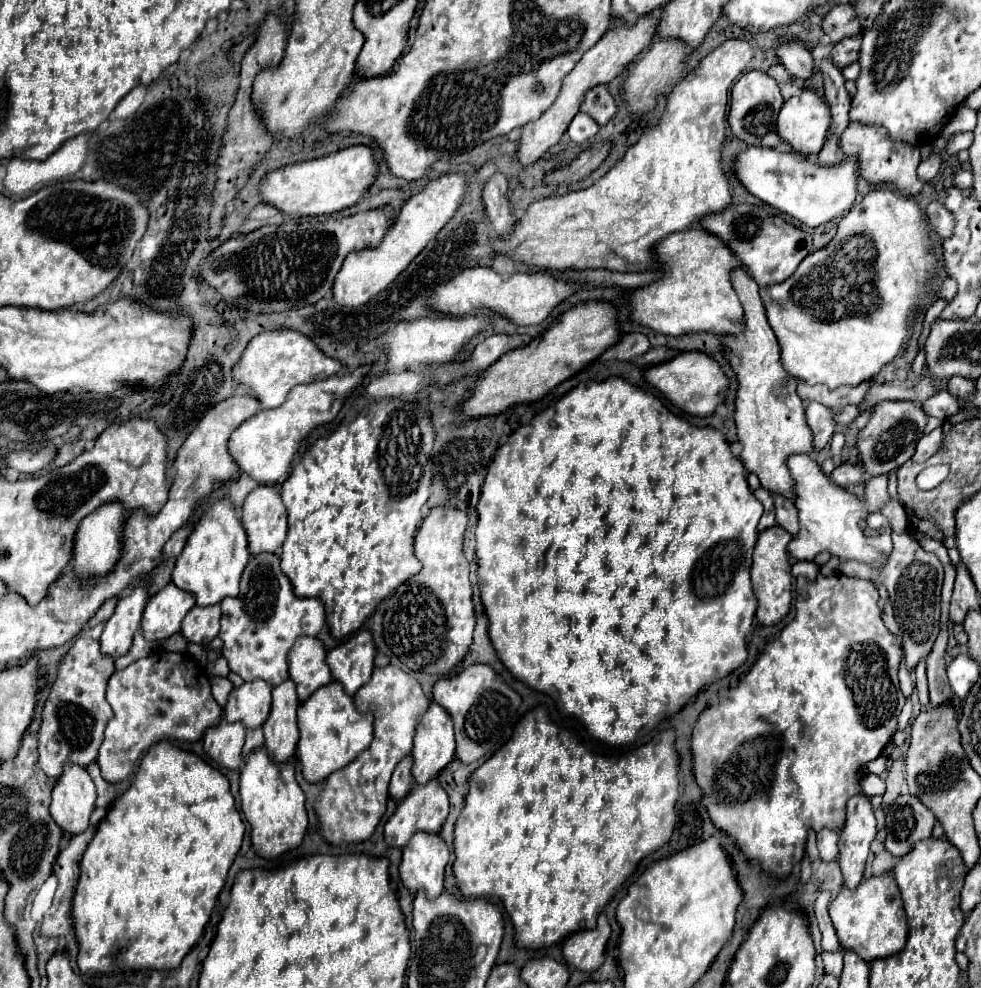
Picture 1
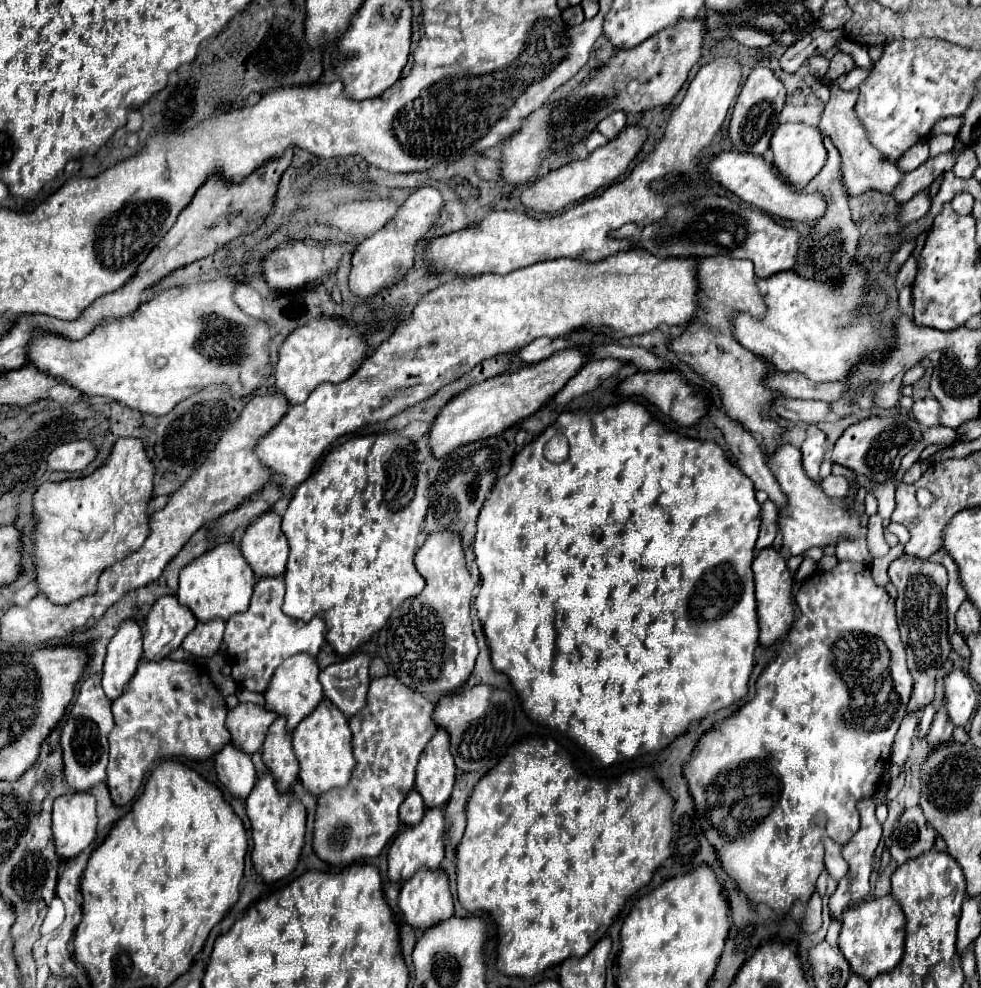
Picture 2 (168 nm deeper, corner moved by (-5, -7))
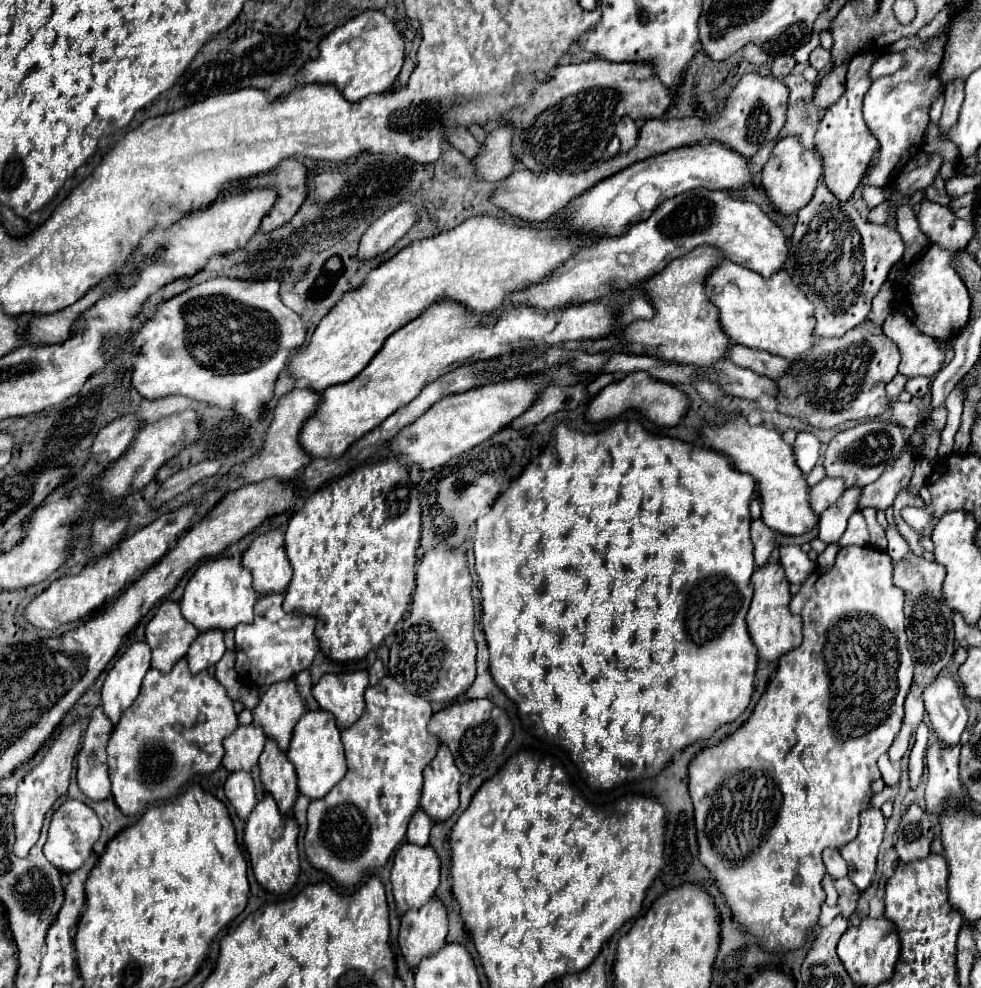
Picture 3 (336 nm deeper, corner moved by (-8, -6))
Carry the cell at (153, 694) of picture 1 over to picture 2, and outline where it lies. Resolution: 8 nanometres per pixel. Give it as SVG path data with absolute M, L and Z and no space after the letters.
M163 659L137 667L127 691L113 701L115 727L109 733L107 787L117 807L127 805L139 791L149 771L171 757L205 761L219 753L231 735L225 727L227 703L201 665Z

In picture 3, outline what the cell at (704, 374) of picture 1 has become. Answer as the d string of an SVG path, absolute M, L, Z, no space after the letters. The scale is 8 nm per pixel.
M632 372L632 374L626 374L622 380L612 382L604 390L600 390L596 394L596 398L592 400L586 416L592 422L600 422L604 418L614 418L630 408L642 410L652 422L656 422L660 426L676 426L686 416L686 412L690 408L690 398L688 398L688 394L674 388L666 380L656 380L648 372Z

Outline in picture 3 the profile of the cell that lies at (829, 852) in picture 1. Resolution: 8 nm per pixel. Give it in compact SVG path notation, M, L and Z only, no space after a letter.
M836 848L824 850L824 866L826 866L826 872L836 880L846 878L846 874L848 874L848 866L846 866L840 850L836 850Z

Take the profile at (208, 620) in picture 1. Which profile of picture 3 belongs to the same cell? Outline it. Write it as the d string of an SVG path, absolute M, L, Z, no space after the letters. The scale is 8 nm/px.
M208 630L200 632L198 638L190 644L188 650L188 666L192 672L202 672L208 666L214 666L224 654L224 632L222 630Z

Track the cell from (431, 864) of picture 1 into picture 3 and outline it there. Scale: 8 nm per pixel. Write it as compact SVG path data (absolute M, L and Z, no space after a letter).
M432 896L424 906L404 912L400 922L398 944L412 968L418 966L422 956L434 954L446 942L448 912L438 896Z

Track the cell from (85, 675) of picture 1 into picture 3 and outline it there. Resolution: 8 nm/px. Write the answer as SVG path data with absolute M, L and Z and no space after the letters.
M98 704L92 710L88 728L82 738L82 746L76 754L78 786L90 800L104 800L112 794L108 778L108 756L106 756L106 744L112 734L110 724L112 724L110 718Z

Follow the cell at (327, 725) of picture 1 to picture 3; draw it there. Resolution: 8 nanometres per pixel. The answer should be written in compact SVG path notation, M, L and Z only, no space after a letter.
M322 708L306 712L294 726L294 736L288 748L288 758L296 766L300 792L312 800L324 798L346 774L344 746L340 740L336 718L332 714L326 714L326 710Z

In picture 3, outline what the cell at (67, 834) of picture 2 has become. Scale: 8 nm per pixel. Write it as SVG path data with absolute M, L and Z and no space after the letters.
M66 800L54 814L48 830L48 840L44 844L46 858L62 872L74 872L92 852L92 844L100 836L100 820L96 812L80 800Z

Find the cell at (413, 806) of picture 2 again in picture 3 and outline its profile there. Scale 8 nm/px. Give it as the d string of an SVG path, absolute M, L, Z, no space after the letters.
M418 808L416 814L412 816L410 824L408 824L408 832L406 832L406 840L414 842L414 844L428 844L428 836L430 836L430 828L432 828L432 818Z

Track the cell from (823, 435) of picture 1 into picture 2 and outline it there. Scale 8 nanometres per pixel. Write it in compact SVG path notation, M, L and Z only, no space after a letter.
M811 425L807 427L807 437L801 445L801 453L803 453L803 469L805 473L815 481L819 483L821 477L819 477L819 465L823 461L823 455L825 455L825 433Z

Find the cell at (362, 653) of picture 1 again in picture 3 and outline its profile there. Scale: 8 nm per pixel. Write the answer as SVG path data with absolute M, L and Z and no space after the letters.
M366 670L324 674L320 682L312 688L312 696L322 710L328 710L336 716L336 724L344 730L362 716L366 686Z

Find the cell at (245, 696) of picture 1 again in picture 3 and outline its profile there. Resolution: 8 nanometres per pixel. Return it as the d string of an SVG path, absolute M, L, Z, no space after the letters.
M248 724L248 726L238 726L226 740L224 740L224 768L228 772L234 770L252 770L258 764L258 758L262 754L266 734L262 726Z

